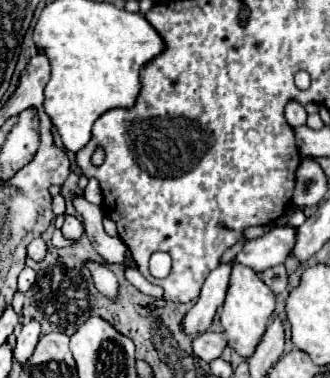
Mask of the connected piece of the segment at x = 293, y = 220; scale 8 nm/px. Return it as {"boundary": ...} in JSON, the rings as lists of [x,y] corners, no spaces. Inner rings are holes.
{"boundary":[[[296,210],[292,215],[284,215],[281,218],[276,220],[278,226],[283,226],[284,224],[292,225],[293,227],[299,227],[306,220],[302,210]]]}

